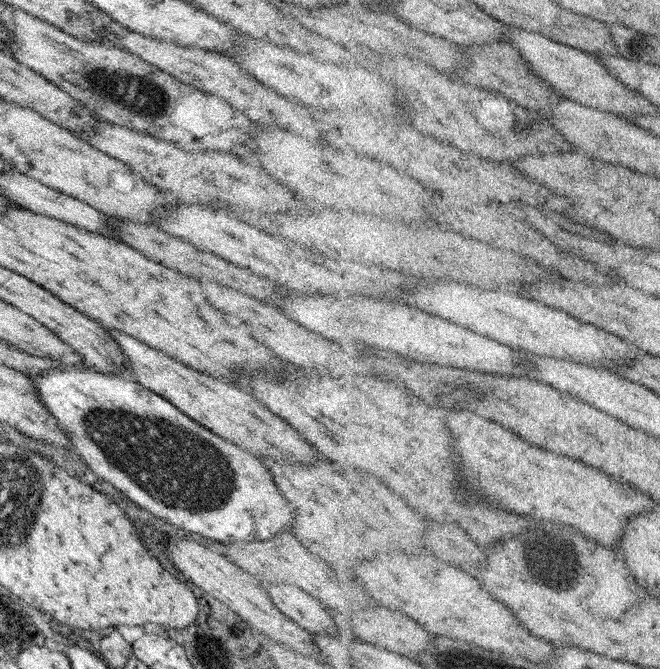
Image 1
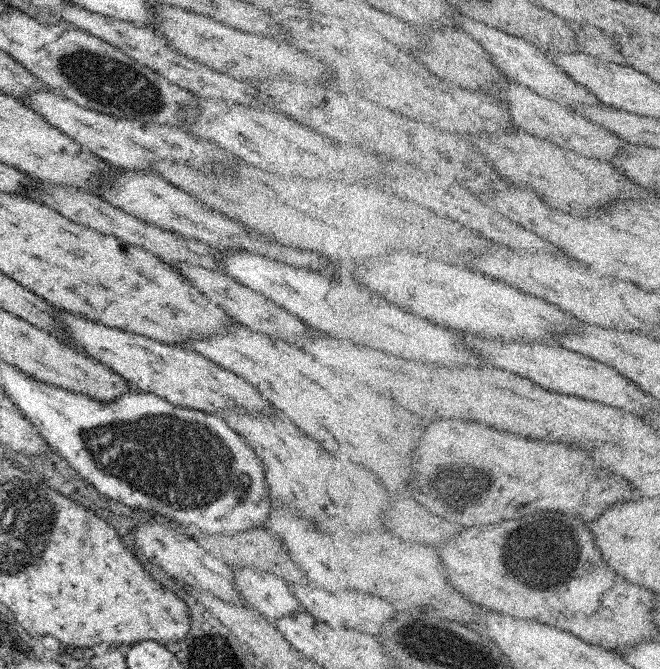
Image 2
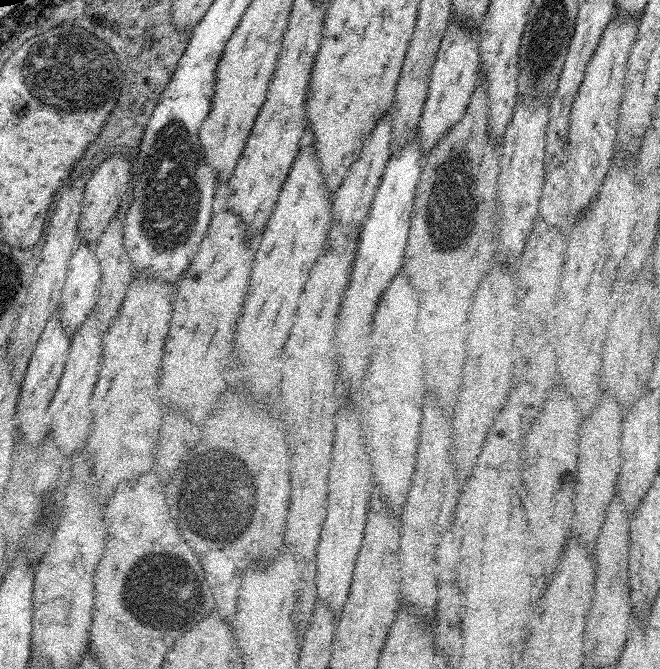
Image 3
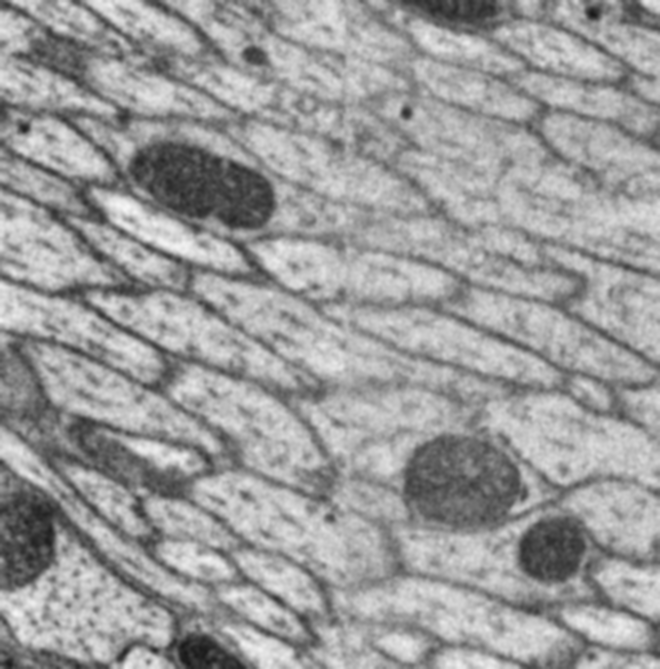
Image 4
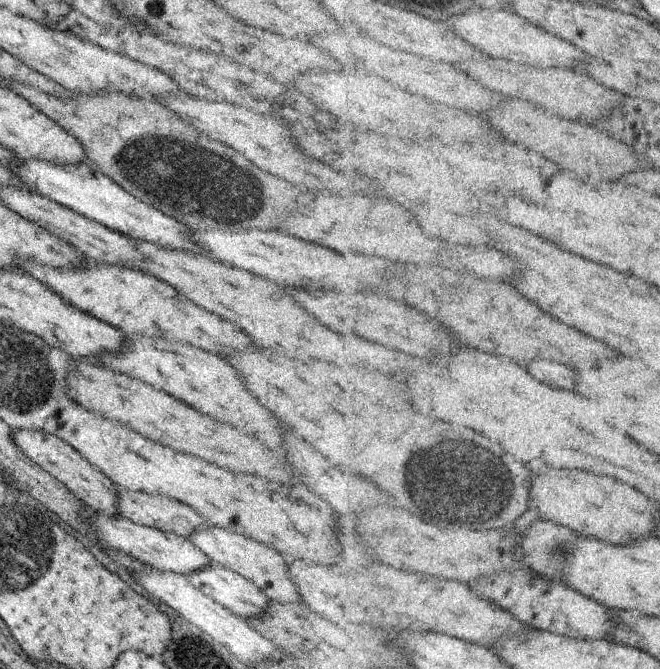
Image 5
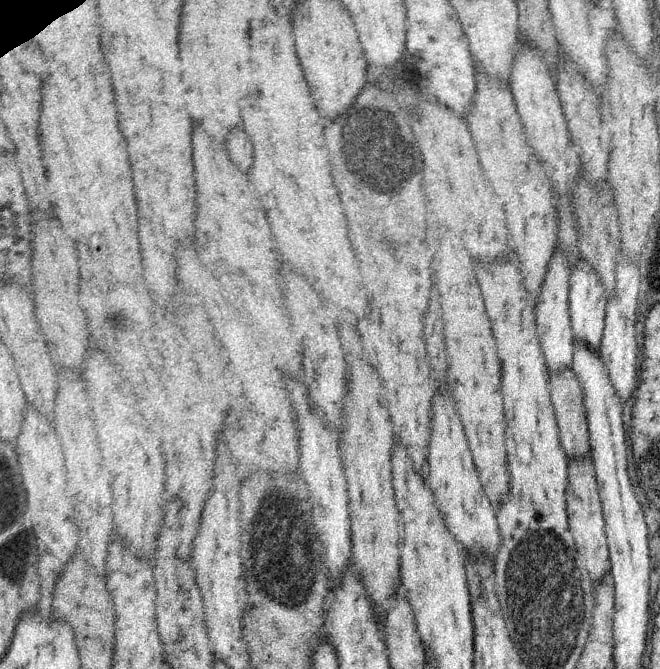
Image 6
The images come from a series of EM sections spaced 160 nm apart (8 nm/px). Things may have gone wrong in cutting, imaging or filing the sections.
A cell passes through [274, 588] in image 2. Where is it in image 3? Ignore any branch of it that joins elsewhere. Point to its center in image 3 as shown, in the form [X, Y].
[80, 292]

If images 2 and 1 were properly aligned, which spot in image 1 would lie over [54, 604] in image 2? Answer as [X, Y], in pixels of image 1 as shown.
[61, 595]

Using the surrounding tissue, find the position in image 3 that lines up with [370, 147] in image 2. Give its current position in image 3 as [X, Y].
[512, 341]

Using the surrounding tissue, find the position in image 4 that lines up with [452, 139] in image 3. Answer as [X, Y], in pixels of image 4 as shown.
[158, 183]

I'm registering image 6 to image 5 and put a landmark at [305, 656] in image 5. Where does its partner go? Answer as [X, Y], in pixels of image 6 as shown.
[603, 181]

